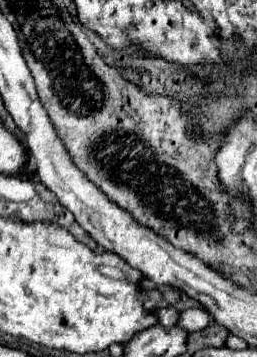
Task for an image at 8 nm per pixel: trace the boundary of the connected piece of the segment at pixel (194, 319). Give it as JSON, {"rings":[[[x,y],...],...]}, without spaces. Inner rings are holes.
{"rings":[[[187,309],[187,311],[179,313],[177,327],[185,329],[187,333],[193,333],[193,331],[205,329],[209,323],[211,323],[211,317],[205,309]]]}

